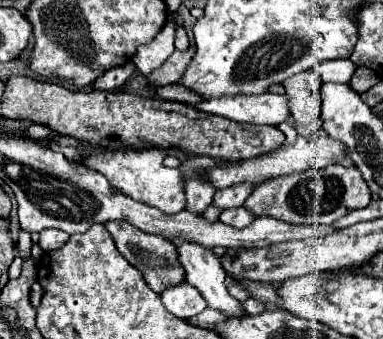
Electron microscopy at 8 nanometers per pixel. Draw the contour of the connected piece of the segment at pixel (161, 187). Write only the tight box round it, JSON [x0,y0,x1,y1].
[87,150,185,214]

